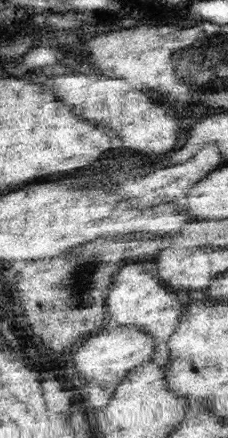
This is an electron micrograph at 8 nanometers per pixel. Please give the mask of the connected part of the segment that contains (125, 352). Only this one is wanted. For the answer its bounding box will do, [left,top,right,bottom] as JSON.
[75,328,157,388]

